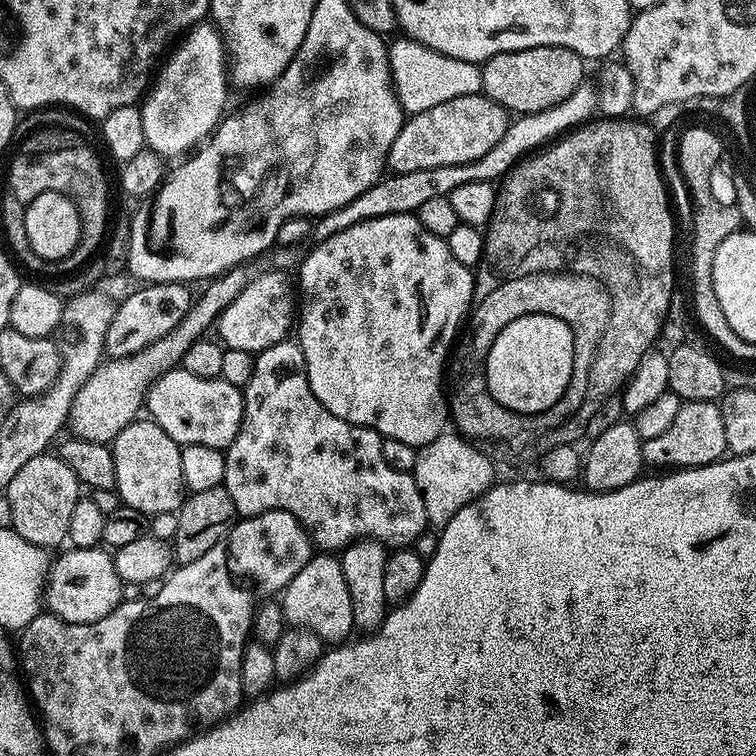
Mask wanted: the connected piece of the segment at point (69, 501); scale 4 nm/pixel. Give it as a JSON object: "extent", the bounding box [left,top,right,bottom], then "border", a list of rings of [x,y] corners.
{"extent":[6,454,82,550],"border":[[[45,454],[30,458],[14,478],[6,493],[10,502],[14,522],[11,529],[26,542],[45,550],[59,549],[68,539],[70,518],[74,515],[74,506],[82,499],[80,479],[60,460],[59,455]]]}

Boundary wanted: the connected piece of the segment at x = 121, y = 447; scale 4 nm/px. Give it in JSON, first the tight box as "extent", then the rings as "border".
{"extent":[110,418,186,518],"border":[[[137,418],[132,424],[126,426],[110,444],[116,471],[115,491],[119,492],[120,499],[125,505],[139,512],[144,512],[150,518],[167,512],[179,512],[181,504],[186,499],[186,489],[182,478],[181,445],[177,444],[162,426],[158,426],[150,418]]]}

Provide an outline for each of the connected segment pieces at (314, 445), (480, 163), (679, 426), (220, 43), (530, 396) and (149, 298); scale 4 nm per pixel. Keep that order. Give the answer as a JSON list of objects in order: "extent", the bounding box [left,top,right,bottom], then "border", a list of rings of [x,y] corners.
[{"extent":[222,338,429,554],"border":[[[287,338],[274,346],[270,346],[268,349],[262,350],[253,359],[252,373],[242,391],[244,393],[242,426],[238,430],[234,442],[224,452],[226,474],[224,475],[222,485],[230,494],[237,513],[241,517],[257,516],[263,512],[273,512],[274,510],[282,510],[283,512],[294,514],[294,518],[298,518],[301,526],[308,531],[313,545],[328,554],[339,553],[347,548],[353,540],[361,540],[363,538],[376,540],[392,550],[415,545],[416,540],[429,527],[426,506],[422,502],[422,494],[416,485],[415,475],[411,472],[399,472],[398,470],[393,470],[391,466],[386,466],[386,458],[382,458],[382,437],[373,428],[363,428],[357,424],[346,422],[334,414],[330,414],[330,410],[326,410],[326,406],[322,406],[322,402],[318,402],[318,398],[314,398],[314,390],[310,390],[310,382],[306,374],[304,355],[295,339]]]},{"extent":[443,82,598,192],"border":[[[588,82],[580,84],[578,90],[574,90],[574,94],[566,98],[566,102],[558,102],[558,106],[550,106],[541,112],[526,112],[517,115],[509,123],[508,129],[504,131],[503,138],[494,146],[490,146],[490,150],[486,150],[482,158],[474,158],[474,162],[443,168],[443,191],[453,192],[458,190],[458,186],[466,186],[466,182],[499,181],[525,156],[543,149],[549,142],[555,141],[569,130],[593,119],[598,112],[598,92],[597,89],[592,89],[590,84]]]},{"extent":[643,400,728,470],"border":[[[689,400],[681,403],[674,422],[658,438],[643,441],[644,463],[657,464],[660,470],[697,468],[712,464],[728,452],[726,430],[722,427],[722,414],[719,403],[710,400]]]},{"extent":[139,23,230,158],"border":[[[215,23],[192,25],[171,52],[163,61],[164,69],[162,64],[155,73],[139,105],[144,143],[161,158],[180,158],[191,153],[215,132],[229,107],[230,64],[226,59],[224,37]]]},{"extent":[483,313,574,412],"border":[[[534,313],[515,318],[494,338],[483,361],[488,391],[512,411],[542,412],[554,406],[566,390],[574,366],[574,334],[564,321]]]},{"extent":[107,283,194,357],"border":[[[187,283],[178,284],[152,284],[137,287],[137,292],[132,292],[123,301],[117,303],[116,313],[110,322],[108,331],[107,351],[113,357],[130,356],[135,352],[156,343],[160,338],[174,330],[172,327],[172,308],[192,309],[194,292],[191,292]]]}]

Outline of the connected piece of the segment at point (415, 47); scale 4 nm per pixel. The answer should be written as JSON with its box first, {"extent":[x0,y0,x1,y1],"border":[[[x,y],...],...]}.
{"extent":[386,39,481,114],"border":[[[399,39],[393,44],[389,43],[386,49],[390,84],[405,113],[415,114],[422,110],[430,110],[430,106],[442,106],[442,102],[450,102],[452,98],[474,96],[481,91],[480,64],[450,58],[416,40]]]}

